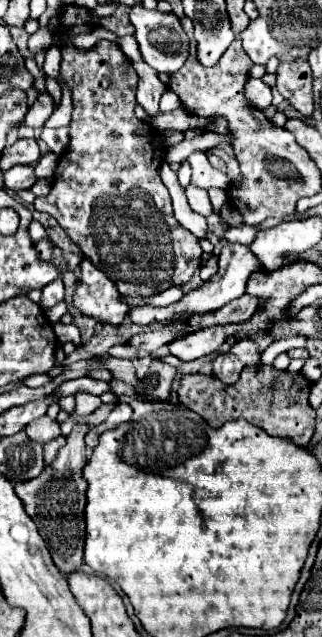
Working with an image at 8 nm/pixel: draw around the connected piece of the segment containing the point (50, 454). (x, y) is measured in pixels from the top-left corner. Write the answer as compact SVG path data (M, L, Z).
M57 437L55 441L49 441L49 443L45 445L45 455L43 455L43 459L45 459L45 467L49 467L49 465L55 461L57 451L59 451L63 445L65 445L65 439L63 439L63 437Z

